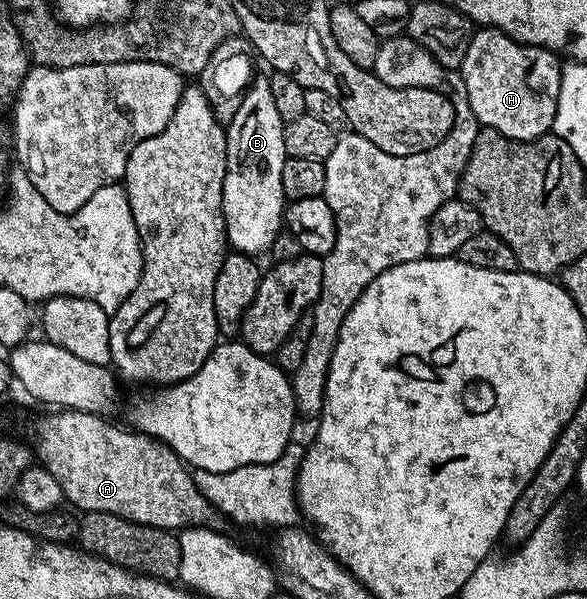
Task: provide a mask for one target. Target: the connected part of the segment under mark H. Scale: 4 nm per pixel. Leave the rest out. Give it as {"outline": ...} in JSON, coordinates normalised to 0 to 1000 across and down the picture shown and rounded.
{"outline":[[[809,48],[784,122],[797,154],[797,174],[821,210],[867,230],[906,234],[939,222],[954,160],[959,105],[925,77],[901,77],[859,53]]]}

